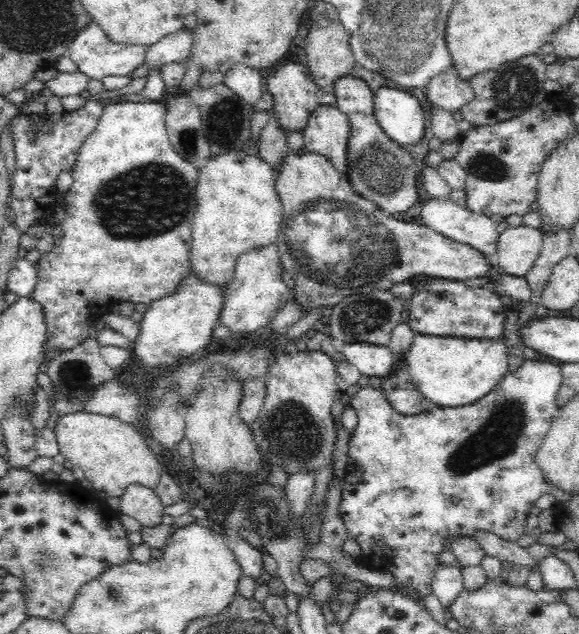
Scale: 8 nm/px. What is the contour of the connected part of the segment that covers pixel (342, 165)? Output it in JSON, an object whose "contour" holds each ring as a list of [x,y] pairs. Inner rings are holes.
{"contour":[[[320,105],[309,115],[303,131],[304,147],[328,158],[344,181],[348,181],[348,143],[351,127],[338,107]]]}

